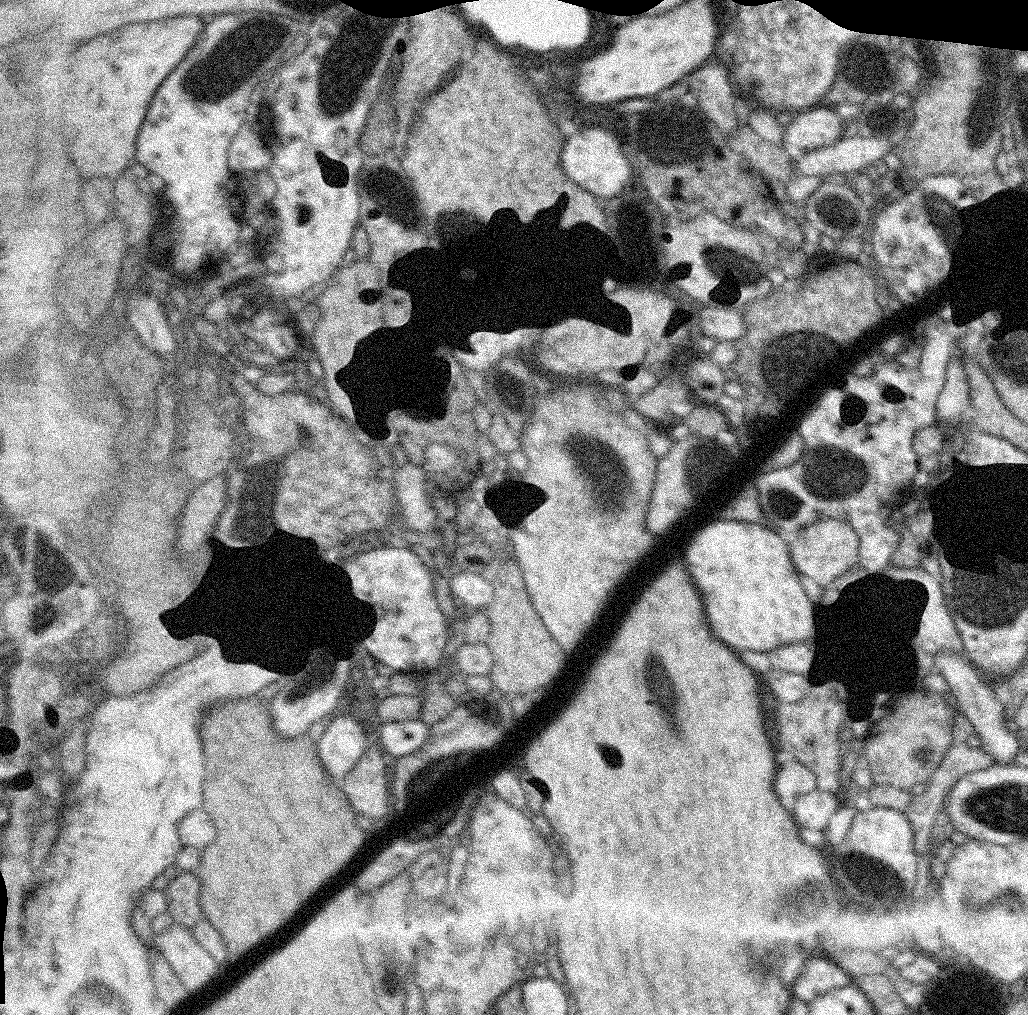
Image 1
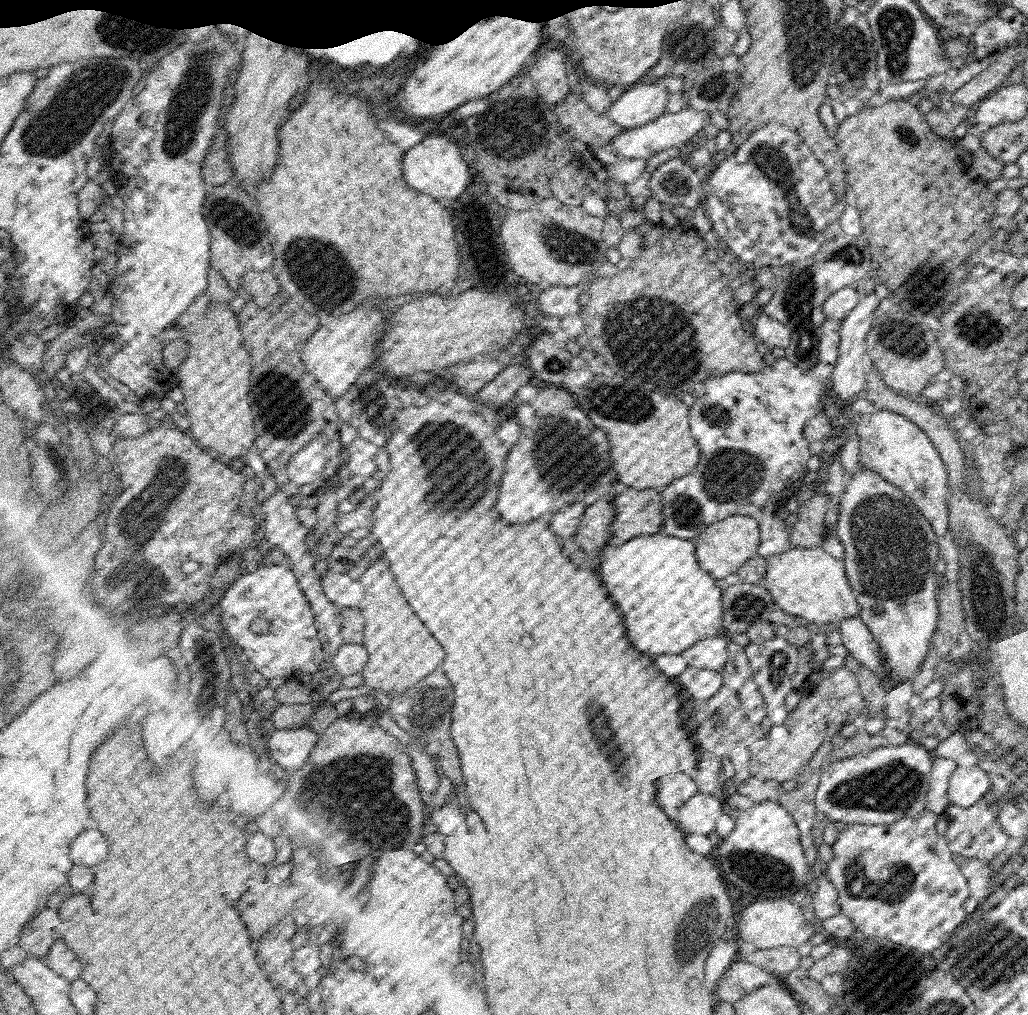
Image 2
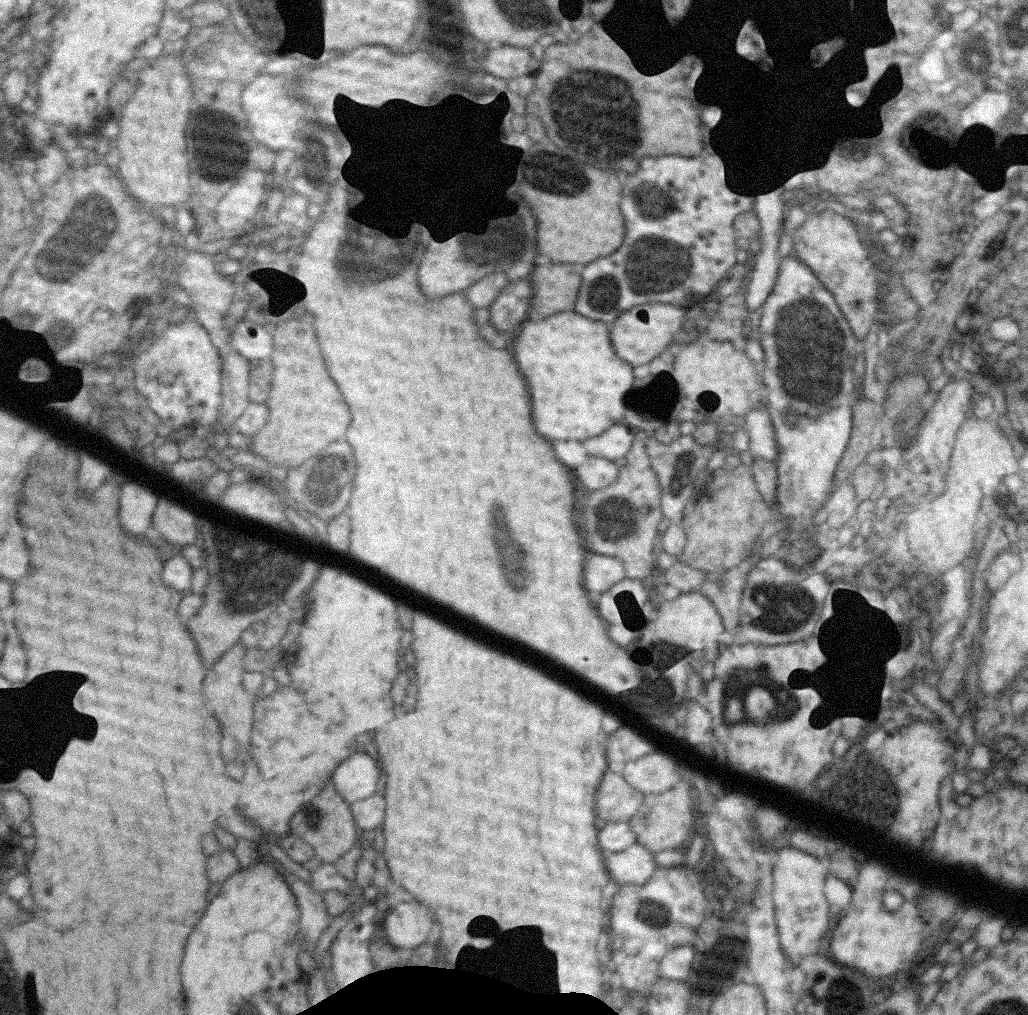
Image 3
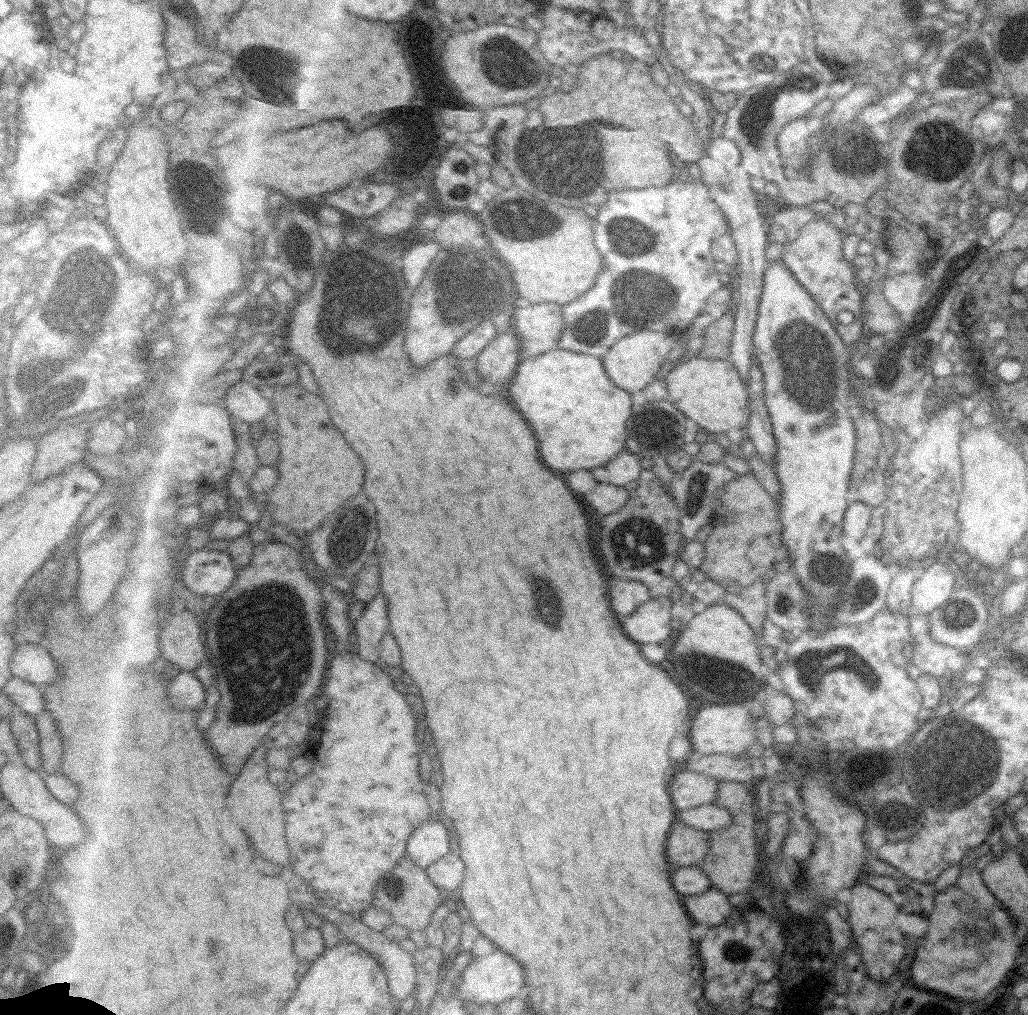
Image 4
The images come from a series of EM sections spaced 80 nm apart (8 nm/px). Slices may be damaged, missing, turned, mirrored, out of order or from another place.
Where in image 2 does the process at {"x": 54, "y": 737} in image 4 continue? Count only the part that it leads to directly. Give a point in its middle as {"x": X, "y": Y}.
{"x": 62, "y": 961}

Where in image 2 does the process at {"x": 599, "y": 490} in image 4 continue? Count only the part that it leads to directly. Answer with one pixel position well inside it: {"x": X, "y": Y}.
{"x": 699, "y": 683}

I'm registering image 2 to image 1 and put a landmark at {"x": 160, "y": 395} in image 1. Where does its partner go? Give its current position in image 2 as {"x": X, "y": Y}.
{"x": 36, "y": 446}

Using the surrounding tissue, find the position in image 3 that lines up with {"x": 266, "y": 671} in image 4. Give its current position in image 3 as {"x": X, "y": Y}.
{"x": 255, "y": 563}

